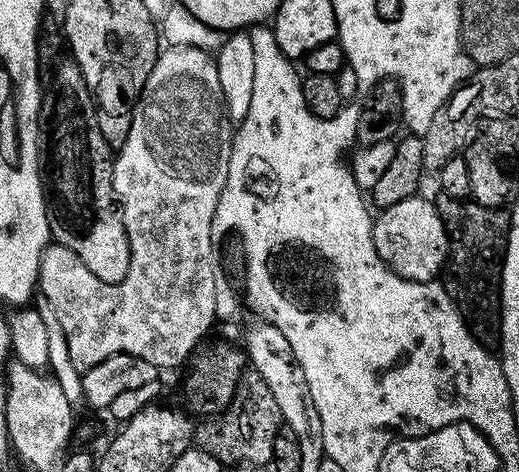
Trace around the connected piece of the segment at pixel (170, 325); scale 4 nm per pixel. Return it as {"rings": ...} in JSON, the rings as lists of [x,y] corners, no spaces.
{"rings":[[[190,45],[165,47],[157,55],[154,70],[150,70],[150,78],[146,78],[146,86],[140,91],[139,98],[136,99],[136,105],[132,111],[130,134],[126,134],[126,142],[115,153],[112,161],[112,191],[115,203],[118,205],[118,215],[124,221],[124,229],[130,242],[130,266],[126,270],[126,278],[122,278],[122,282],[117,284],[107,284],[94,278],[94,274],[86,268],[82,258],[78,258],[78,254],[74,254],[74,250],[55,242],[49,243],[43,254],[40,255],[38,292],[50,302],[50,306],[58,318],[58,323],[62,326],[62,334],[66,336],[70,350],[70,362],[74,362],[76,368],[81,370],[93,368],[98,362],[102,362],[119,352],[125,352],[138,358],[146,358],[146,362],[150,362],[157,370],[176,368],[180,363],[183,365],[201,347],[202,341],[200,339],[211,330],[212,323],[217,323],[218,320],[216,315],[218,281],[216,281],[216,256],[212,253],[212,240],[214,241],[212,223],[214,222],[214,210],[218,210],[218,198],[222,194],[222,186],[226,186],[226,174],[230,170],[233,135],[234,128],[228,119],[228,111],[224,108],[222,86],[218,82],[215,59],[207,51],[201,48],[192,48]]]}

